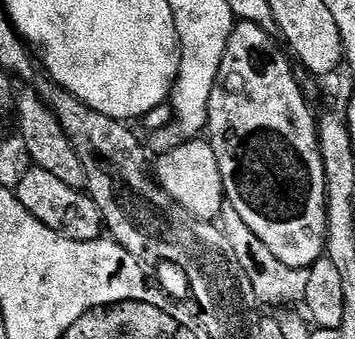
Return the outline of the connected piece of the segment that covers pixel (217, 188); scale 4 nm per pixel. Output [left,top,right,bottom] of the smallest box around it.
[154,137,226,221]

